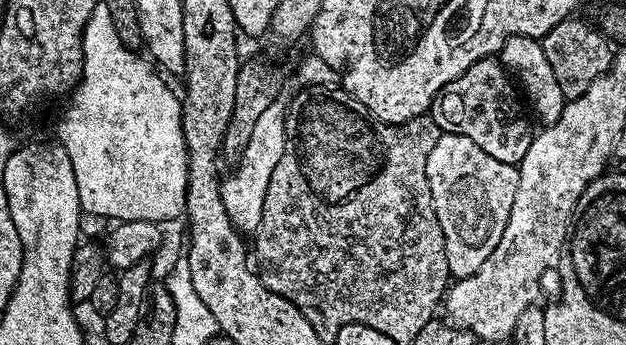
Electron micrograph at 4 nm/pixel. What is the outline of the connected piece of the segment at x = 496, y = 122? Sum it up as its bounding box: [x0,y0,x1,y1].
[431,57,533,165]

